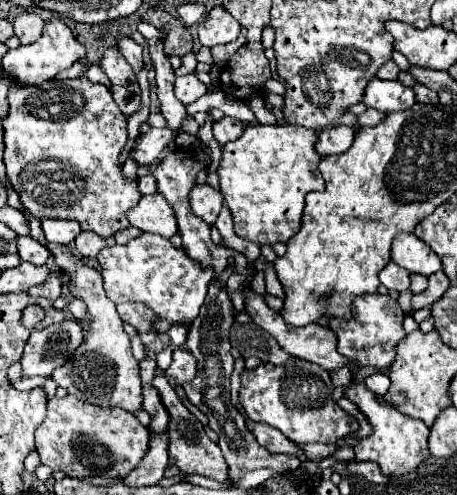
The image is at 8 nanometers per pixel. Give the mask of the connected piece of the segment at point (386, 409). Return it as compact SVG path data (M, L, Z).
M350 382L344 396L356 404L356 408L366 416L366 420L372 426L372 434L362 438L354 446L356 462L364 462L364 460L376 462L376 464L380 464L382 474L392 478L392 476L402 476L402 474L408 474L410 470L416 470L422 464L422 460L426 456L430 456L430 452L428 452L428 432L430 430L426 428L424 422L406 418L404 414L398 414L390 406L378 402L378 398L364 386L364 382L360 382L360 384Z

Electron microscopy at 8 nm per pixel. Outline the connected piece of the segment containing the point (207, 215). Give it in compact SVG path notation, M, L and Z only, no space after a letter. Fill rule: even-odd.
M200 184L200 186L194 186L190 192L190 206L198 218L202 218L208 226L214 226L224 206L224 198L220 196L218 190L210 188L208 184Z

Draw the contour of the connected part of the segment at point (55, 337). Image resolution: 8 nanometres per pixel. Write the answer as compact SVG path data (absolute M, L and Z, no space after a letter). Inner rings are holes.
M64 320L44 330L34 330L20 358L22 376L52 376L54 368L62 366L68 360L68 356L74 354L82 338L84 330L74 320Z

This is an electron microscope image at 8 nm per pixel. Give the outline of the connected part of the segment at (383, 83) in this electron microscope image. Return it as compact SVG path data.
M374 78L366 86L362 102L378 112L392 112L392 110L408 110L416 100L414 92L402 86L398 80Z

